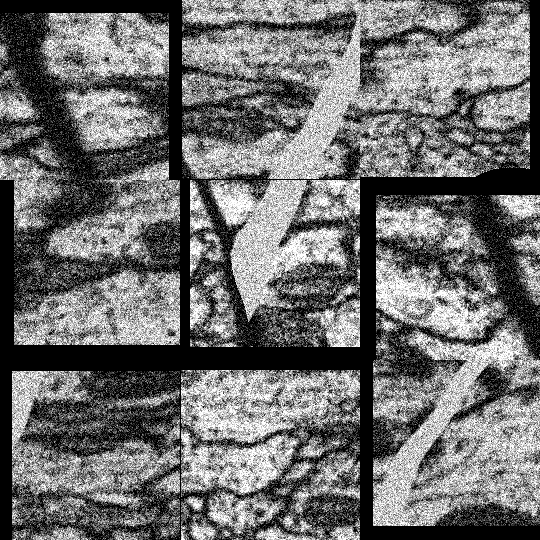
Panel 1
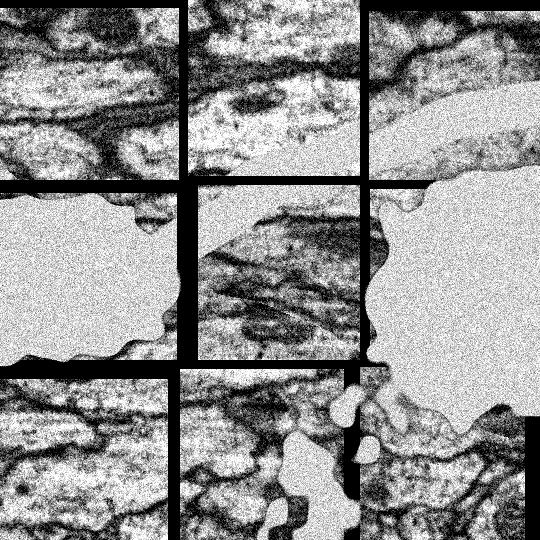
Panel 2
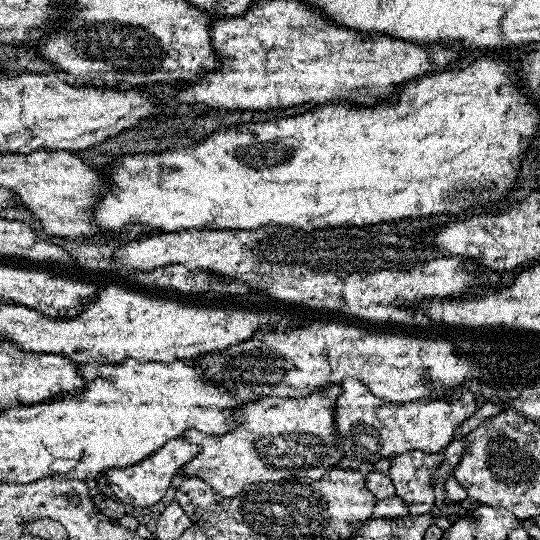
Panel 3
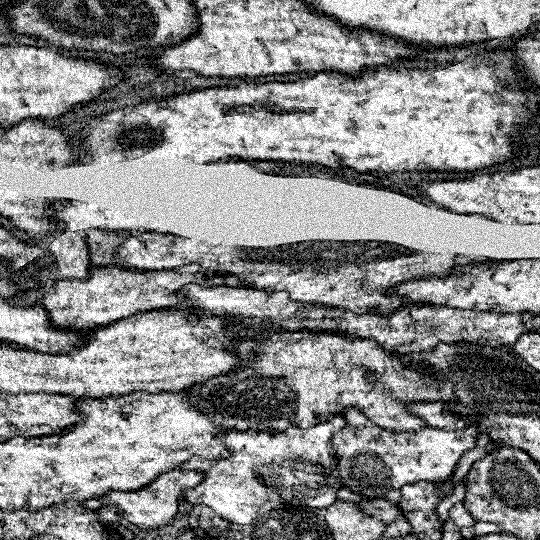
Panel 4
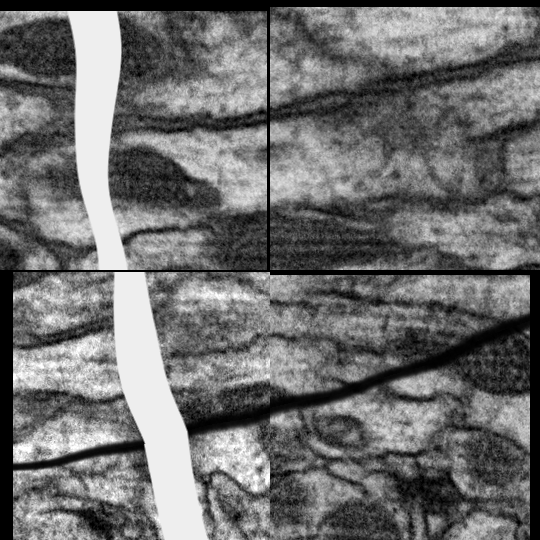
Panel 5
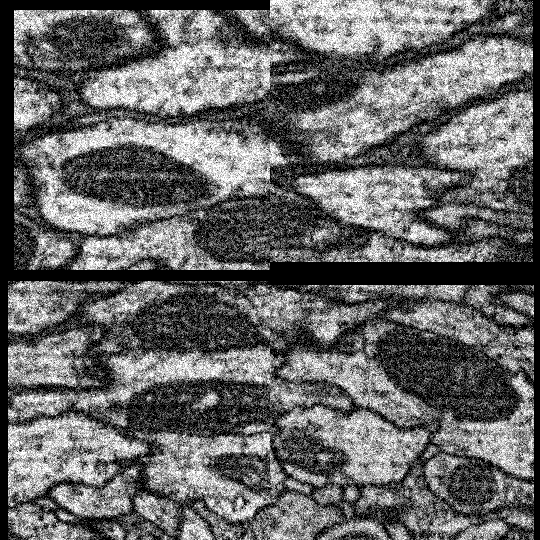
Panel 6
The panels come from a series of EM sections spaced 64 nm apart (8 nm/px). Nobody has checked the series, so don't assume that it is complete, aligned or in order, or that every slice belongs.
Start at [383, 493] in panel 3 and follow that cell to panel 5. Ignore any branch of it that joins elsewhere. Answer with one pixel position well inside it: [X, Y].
[352, 472]

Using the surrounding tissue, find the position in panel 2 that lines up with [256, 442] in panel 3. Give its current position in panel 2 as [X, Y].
[261, 487]

